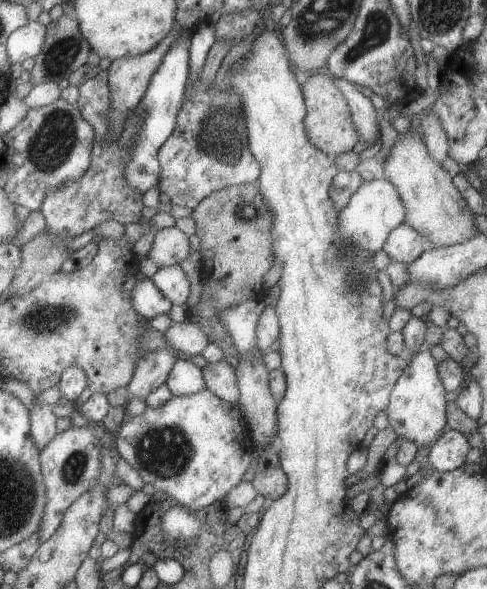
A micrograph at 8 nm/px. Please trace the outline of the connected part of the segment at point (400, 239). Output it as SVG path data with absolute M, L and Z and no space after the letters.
M404 222L390 230L385 243L381 246L390 261L406 265L420 256L427 247L426 240Z

